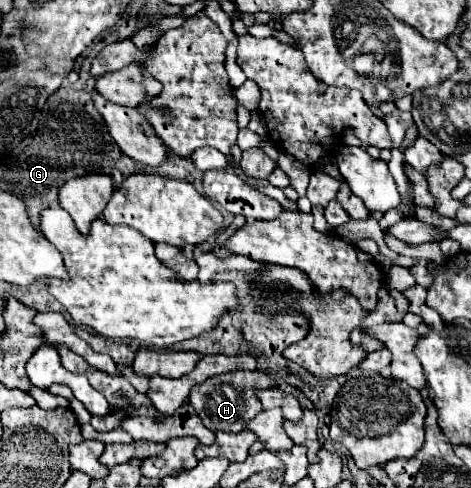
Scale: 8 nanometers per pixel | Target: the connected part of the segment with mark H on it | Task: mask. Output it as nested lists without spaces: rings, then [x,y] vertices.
[[[234,371],[226,377],[212,377],[190,391],[190,403],[204,421],[204,425],[212,431],[224,433],[240,433],[246,429],[248,419],[254,419],[262,411],[262,403],[256,397],[256,389],[274,387],[274,379],[270,379],[264,371]]]

